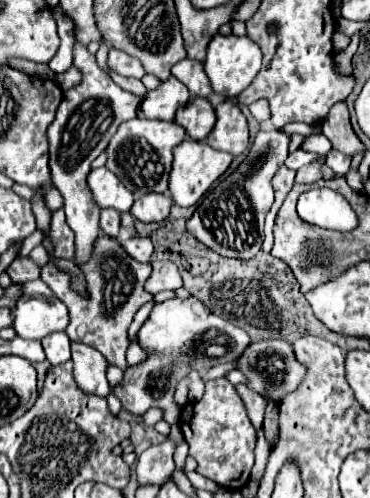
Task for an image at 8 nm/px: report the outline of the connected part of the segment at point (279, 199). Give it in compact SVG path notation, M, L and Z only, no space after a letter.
M282 166L274 174L274 178L272 178L272 186L274 186L274 192L276 192L276 200L274 200L274 204L272 204L272 208L270 208L268 216L266 216L266 226L264 226L266 238L264 238L264 244L262 244L262 250L264 252L270 252L272 250L272 240L274 240L272 238L272 226L274 226L274 218L276 218L276 212L280 210L284 198L288 196L288 192L294 186L294 170L288 170L286 166Z

